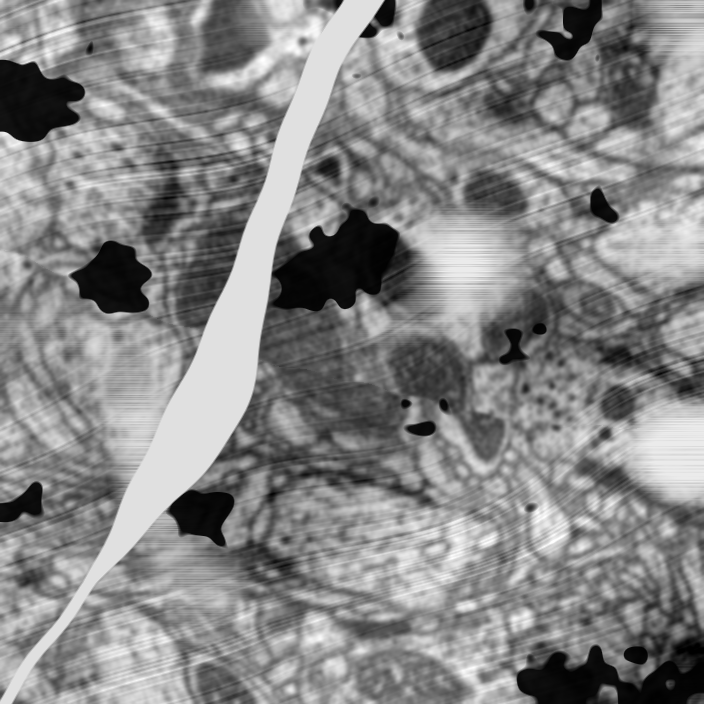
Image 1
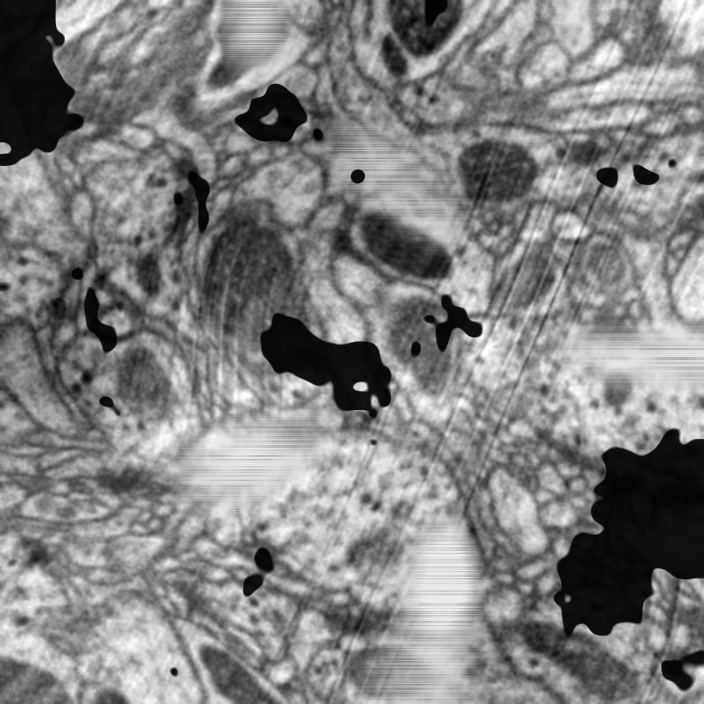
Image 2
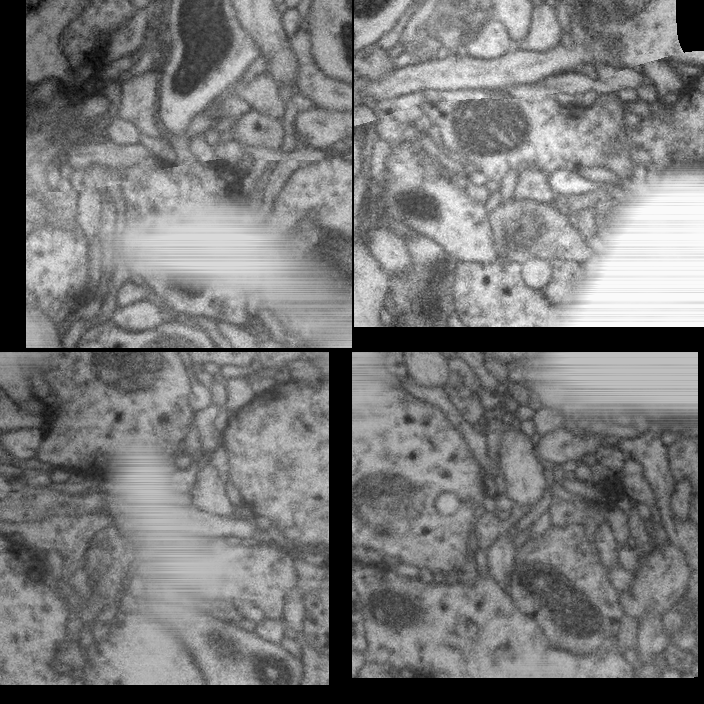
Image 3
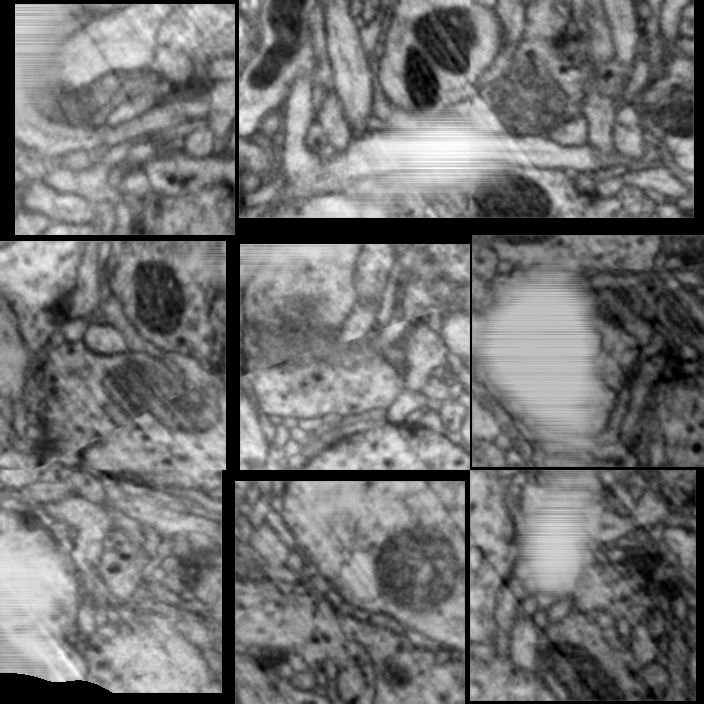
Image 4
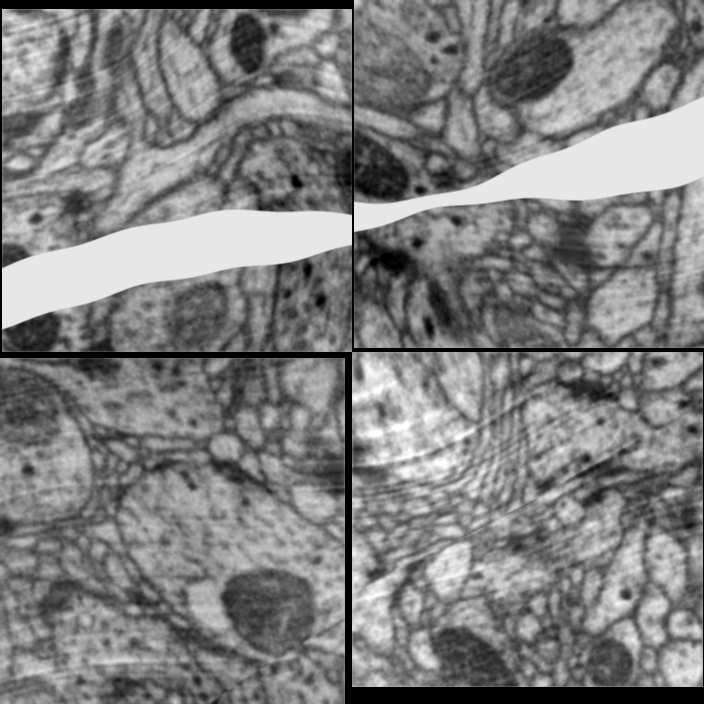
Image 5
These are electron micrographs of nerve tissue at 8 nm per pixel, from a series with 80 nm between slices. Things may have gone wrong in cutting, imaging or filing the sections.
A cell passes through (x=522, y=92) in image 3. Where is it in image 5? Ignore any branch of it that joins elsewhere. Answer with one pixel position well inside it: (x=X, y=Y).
(x=526, y=151)

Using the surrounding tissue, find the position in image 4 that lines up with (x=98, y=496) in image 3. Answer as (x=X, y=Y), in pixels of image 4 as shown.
(x=129, y=496)

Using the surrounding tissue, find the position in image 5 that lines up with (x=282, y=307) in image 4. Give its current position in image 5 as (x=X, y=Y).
(x=163, y=318)

